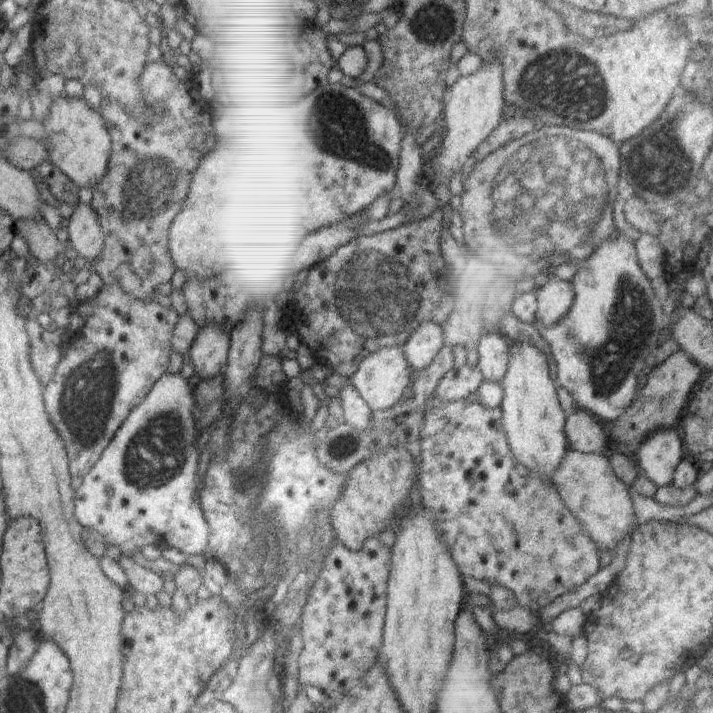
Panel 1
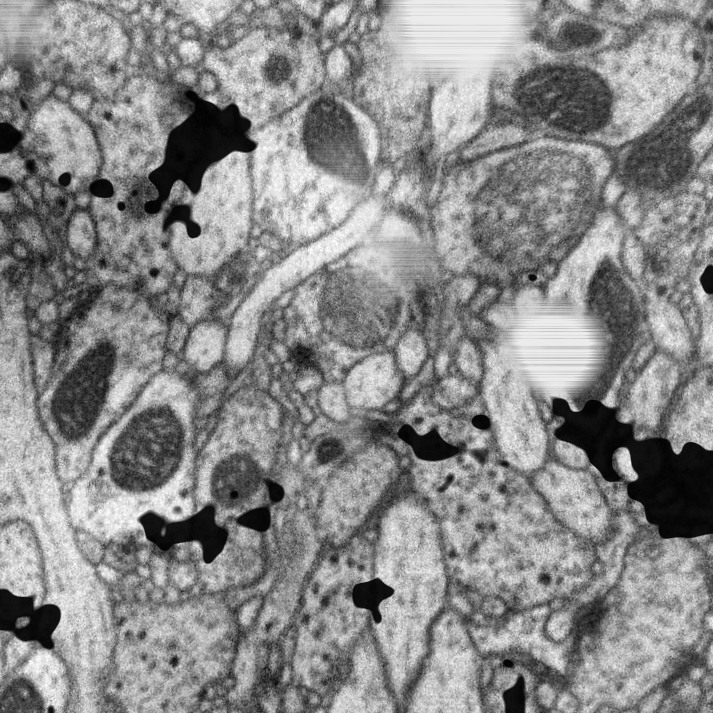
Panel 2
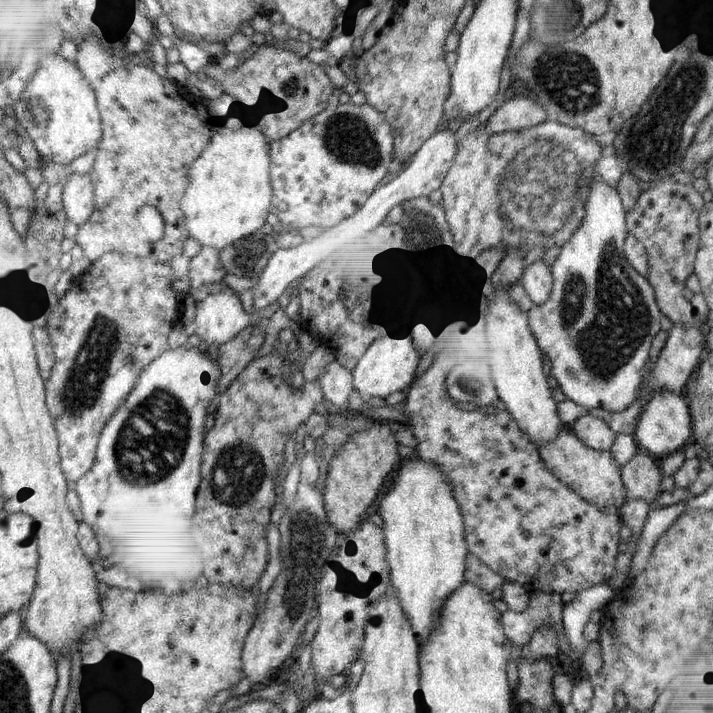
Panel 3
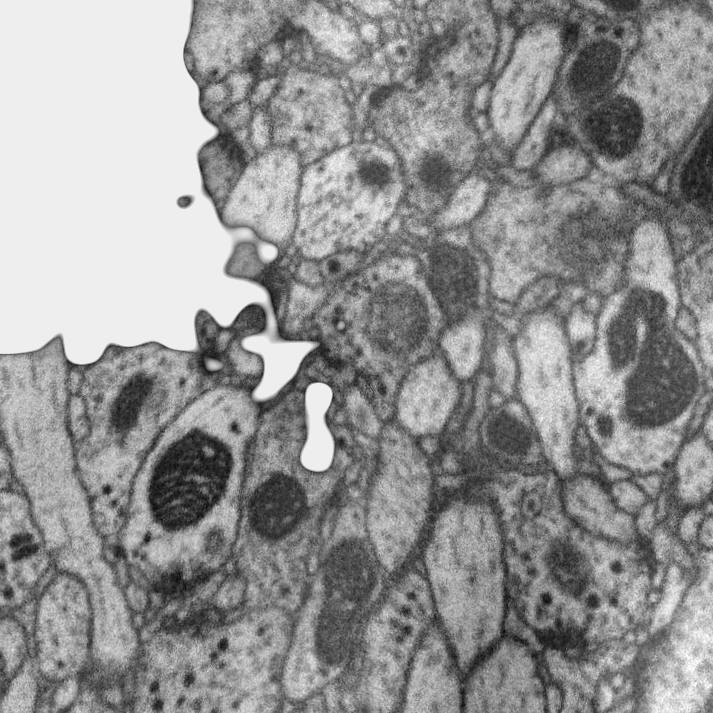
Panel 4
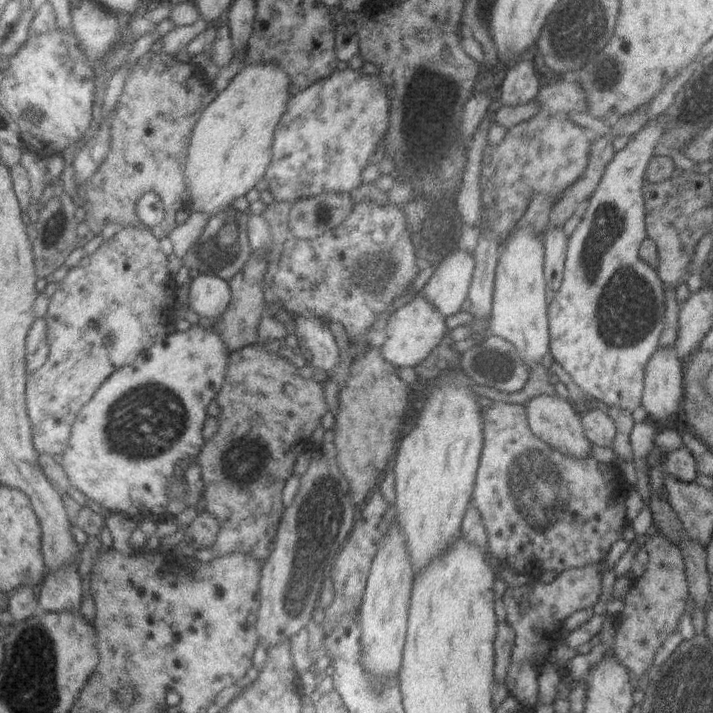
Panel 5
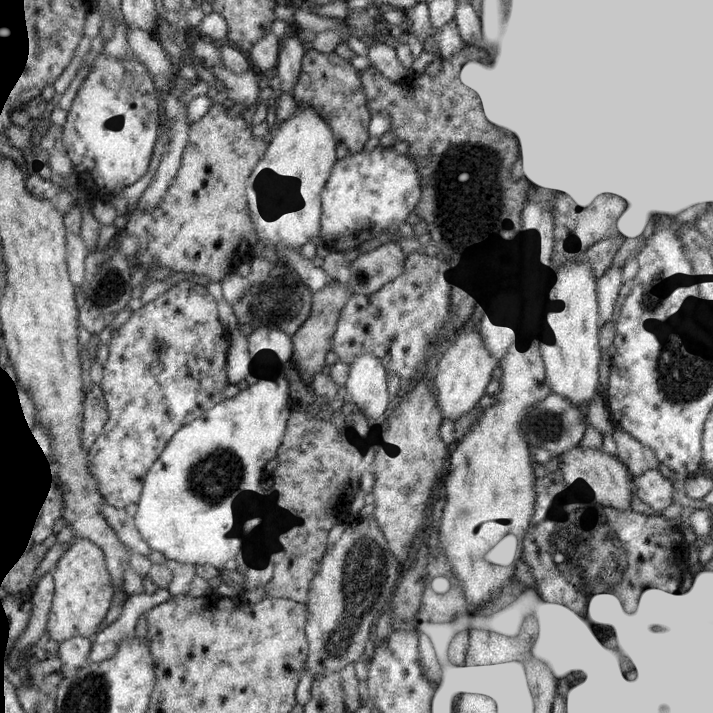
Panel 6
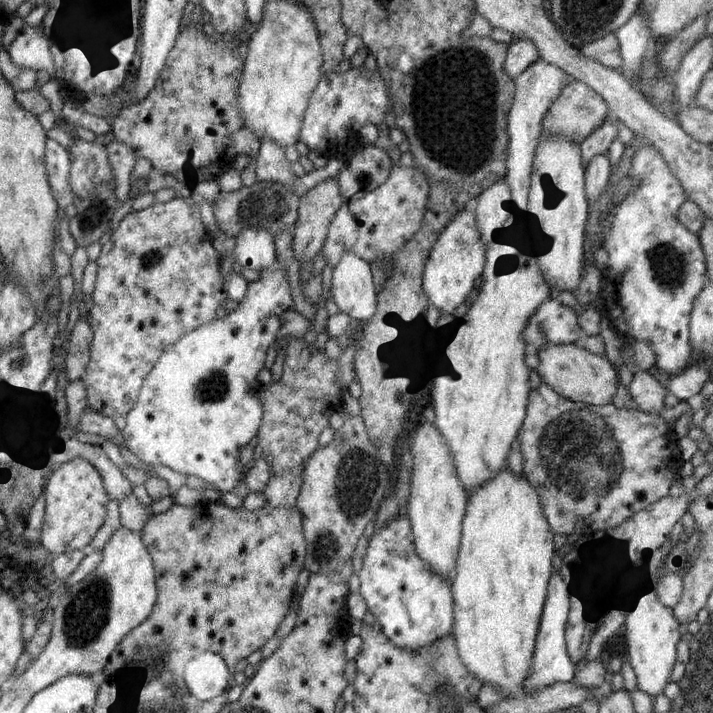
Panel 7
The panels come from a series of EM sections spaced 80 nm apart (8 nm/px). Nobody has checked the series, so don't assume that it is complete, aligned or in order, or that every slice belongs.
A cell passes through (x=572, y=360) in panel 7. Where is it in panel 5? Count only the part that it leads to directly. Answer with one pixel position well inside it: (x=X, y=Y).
(x=553, y=419)

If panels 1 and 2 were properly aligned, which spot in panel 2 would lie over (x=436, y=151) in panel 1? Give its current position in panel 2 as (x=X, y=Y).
(x=416, y=164)

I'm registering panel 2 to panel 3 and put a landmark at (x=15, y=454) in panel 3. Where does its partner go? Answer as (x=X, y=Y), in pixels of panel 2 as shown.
(x=7, y=460)

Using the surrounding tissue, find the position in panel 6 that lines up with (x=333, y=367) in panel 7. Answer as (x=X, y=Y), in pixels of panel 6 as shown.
(x=345, y=458)

